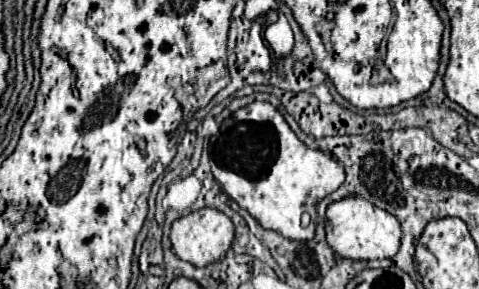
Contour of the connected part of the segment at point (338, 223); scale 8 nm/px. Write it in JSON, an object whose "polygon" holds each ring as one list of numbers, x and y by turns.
{"polygon":[[344,198,340,202,332,202,326,210,326,240,332,250,350,260,386,260,394,258,400,248,402,228,396,216,390,212,376,208,364,198]]}

